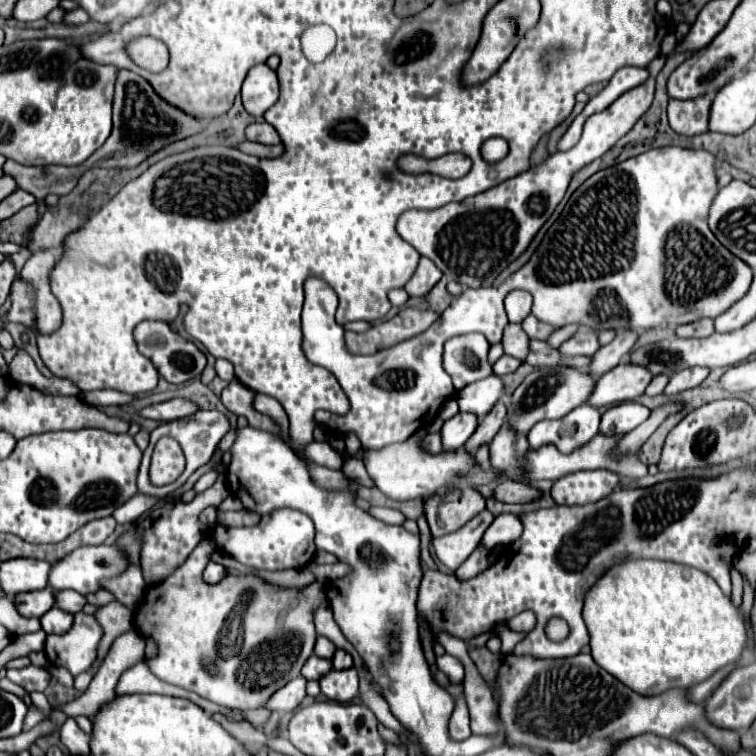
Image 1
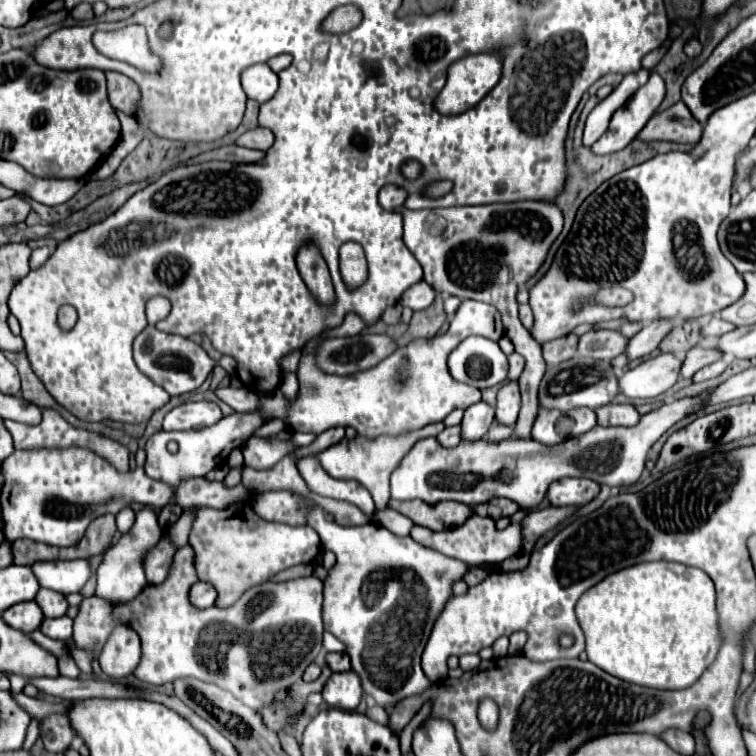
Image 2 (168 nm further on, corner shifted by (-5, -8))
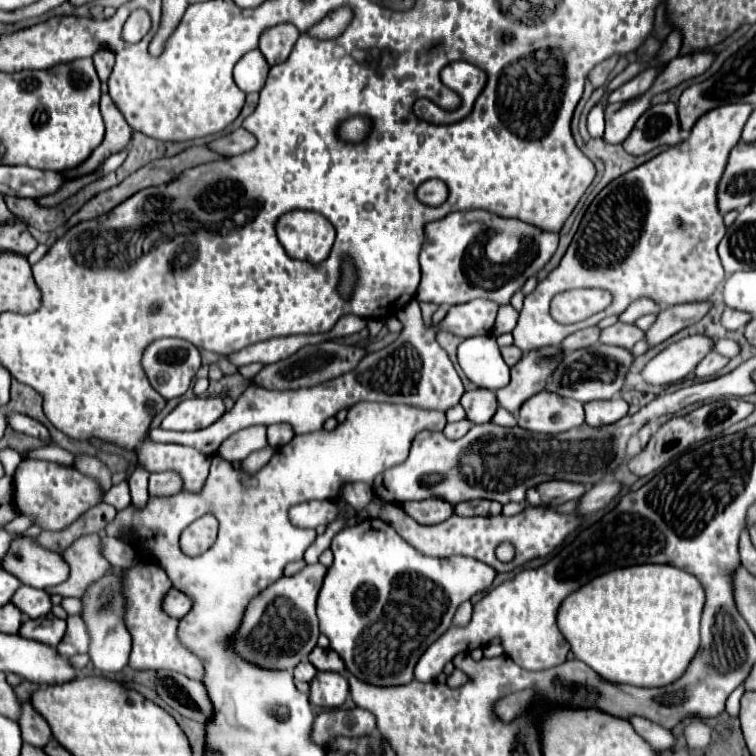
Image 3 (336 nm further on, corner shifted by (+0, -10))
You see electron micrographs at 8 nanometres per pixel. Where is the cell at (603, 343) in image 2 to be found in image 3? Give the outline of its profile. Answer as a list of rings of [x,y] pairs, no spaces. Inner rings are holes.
[[[613,324],[605,330],[601,330],[601,336],[597,344],[607,344],[607,346],[623,346],[623,348],[633,348],[635,342],[643,340],[643,332],[631,324]]]

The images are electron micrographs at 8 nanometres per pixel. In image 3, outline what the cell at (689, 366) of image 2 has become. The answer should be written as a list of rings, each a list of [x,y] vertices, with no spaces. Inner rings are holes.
[[[717,340],[713,344],[713,352],[719,352],[719,354],[723,354],[727,358],[733,358],[739,352],[739,346],[733,340]]]

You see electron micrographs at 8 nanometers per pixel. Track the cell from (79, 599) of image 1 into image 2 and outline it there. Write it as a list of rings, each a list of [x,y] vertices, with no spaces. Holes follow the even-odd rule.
[[[42,588],[36,594],[36,600],[34,602],[42,608],[44,618],[60,618],[60,616],[66,614],[66,608],[68,608],[66,598],[60,592],[52,592],[48,588]]]

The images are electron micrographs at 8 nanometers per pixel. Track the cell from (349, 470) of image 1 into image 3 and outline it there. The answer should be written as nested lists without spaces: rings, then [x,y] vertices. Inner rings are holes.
[[[439,498],[421,500],[421,502],[405,502],[405,504],[401,504],[401,508],[405,510],[407,516],[411,516],[415,522],[419,522],[423,526],[441,524],[453,516],[453,506]]]

